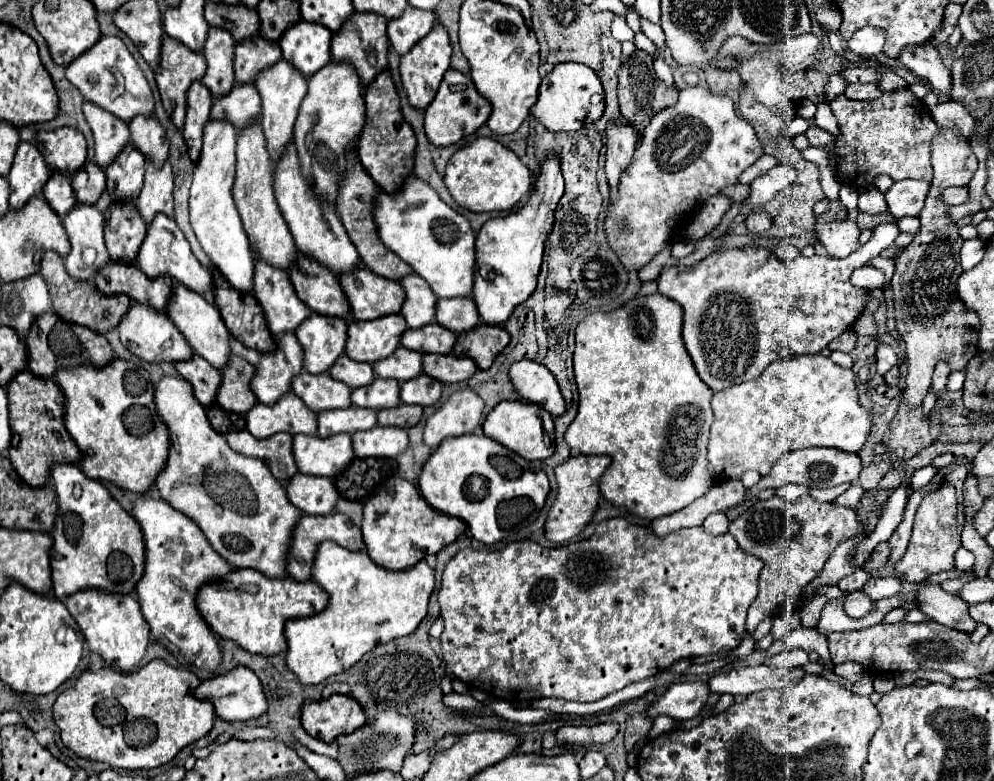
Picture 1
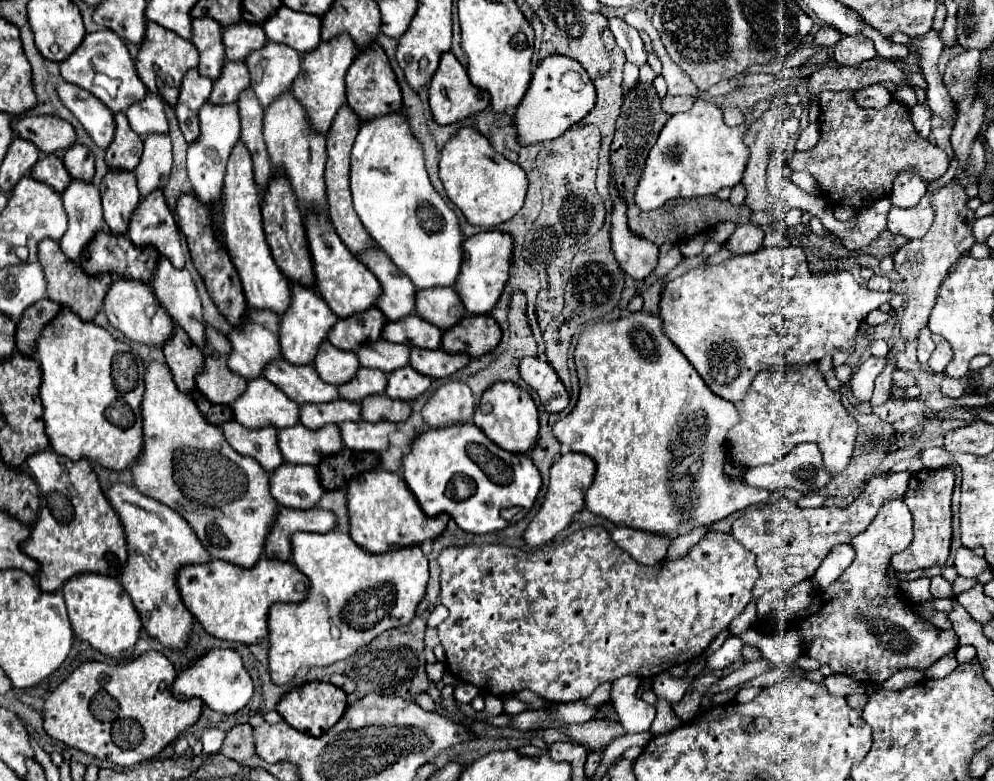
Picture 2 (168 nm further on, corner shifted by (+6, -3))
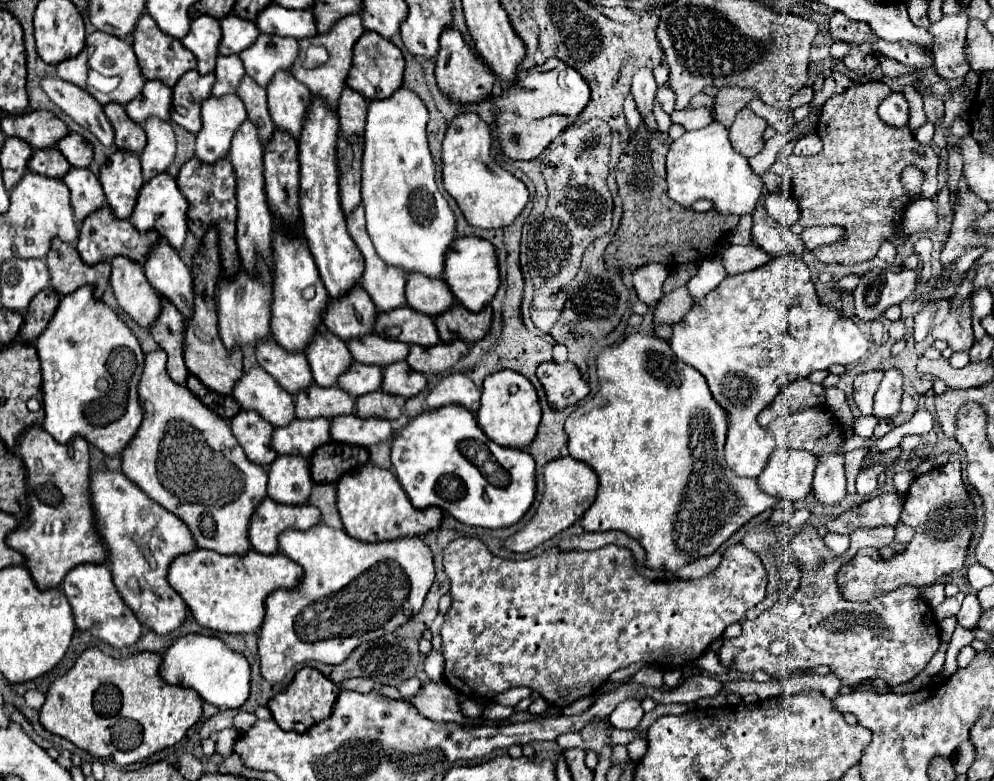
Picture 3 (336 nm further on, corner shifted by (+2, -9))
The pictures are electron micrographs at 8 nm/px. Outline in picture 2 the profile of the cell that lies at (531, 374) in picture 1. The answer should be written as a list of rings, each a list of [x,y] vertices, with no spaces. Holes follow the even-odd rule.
[[[524,358],[520,362],[520,374],[538,392],[540,402],[548,412],[560,412],[568,406],[570,394],[558,378],[556,370],[546,360]],[[554,394],[558,394],[558,400],[554,398]]]

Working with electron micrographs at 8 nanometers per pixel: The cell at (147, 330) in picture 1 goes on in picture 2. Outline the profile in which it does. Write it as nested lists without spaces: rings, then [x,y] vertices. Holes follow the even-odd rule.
[[[116,278],[104,298],[104,310],[108,314],[110,324],[122,330],[128,340],[136,340],[148,346],[162,346],[172,336],[172,330],[174,330],[172,318],[162,308],[152,288],[144,282],[138,282],[132,278]]]

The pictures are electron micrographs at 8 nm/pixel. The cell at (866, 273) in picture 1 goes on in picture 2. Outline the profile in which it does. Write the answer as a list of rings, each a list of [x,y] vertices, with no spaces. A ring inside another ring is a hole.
[[[874,274],[874,276],[866,282],[866,286],[868,286],[870,290],[880,290],[880,292],[886,292],[886,290],[890,290],[890,280],[888,280],[886,276]]]

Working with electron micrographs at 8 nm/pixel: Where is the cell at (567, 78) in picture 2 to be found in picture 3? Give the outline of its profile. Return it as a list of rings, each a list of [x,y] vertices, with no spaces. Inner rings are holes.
[[[548,58],[542,66],[534,66],[524,78],[518,78],[496,104],[496,134],[502,146],[502,152],[512,160],[534,160],[542,150],[568,126],[576,122],[580,112],[590,102],[590,88],[580,72],[568,68],[558,58]],[[548,116],[558,120],[540,122]]]

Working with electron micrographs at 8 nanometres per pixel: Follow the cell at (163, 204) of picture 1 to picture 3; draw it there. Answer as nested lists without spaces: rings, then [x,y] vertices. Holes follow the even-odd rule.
[[[158,118],[148,120],[144,126],[148,144],[144,152],[140,154],[142,162],[142,174],[144,180],[152,180],[156,174],[162,174],[168,170],[168,166],[174,162],[176,154],[176,136],[170,126],[170,122],[162,122]]]

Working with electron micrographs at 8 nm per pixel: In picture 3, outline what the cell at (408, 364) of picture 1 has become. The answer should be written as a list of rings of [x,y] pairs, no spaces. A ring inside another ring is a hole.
[[[370,334],[360,340],[350,340],[348,348],[356,362],[372,364],[372,366],[380,366],[380,368],[406,360],[406,356],[410,352],[408,344],[402,344],[396,340],[386,340],[386,338],[380,338],[378,334]]]

